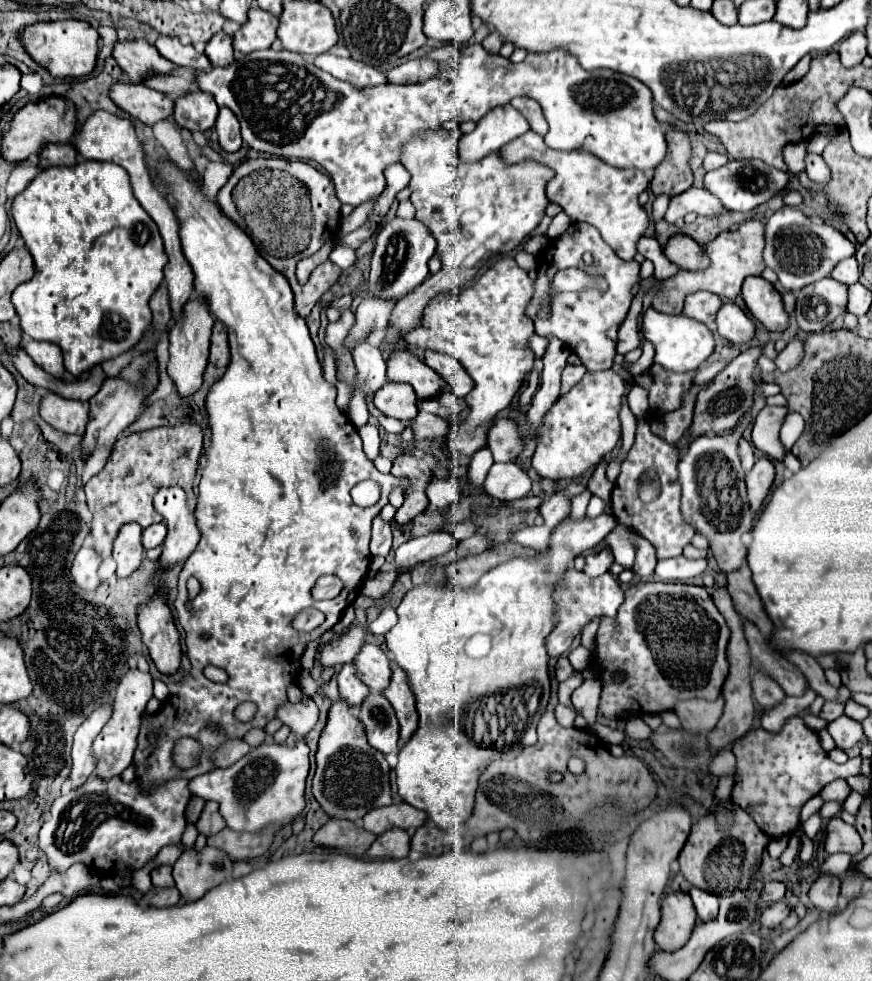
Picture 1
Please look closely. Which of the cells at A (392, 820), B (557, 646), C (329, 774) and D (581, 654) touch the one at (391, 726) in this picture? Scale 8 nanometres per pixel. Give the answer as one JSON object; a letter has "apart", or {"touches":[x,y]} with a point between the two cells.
{"A":"apart","B":"apart","C":{"touches":[366,734]},"D":"apart"}

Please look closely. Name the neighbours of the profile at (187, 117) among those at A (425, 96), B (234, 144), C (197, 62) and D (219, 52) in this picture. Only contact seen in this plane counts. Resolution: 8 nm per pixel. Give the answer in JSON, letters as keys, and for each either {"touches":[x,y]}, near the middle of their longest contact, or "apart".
{"A":{"touches":[211,95]},"B":{"touches":[216,117]},"C":"apart","D":"apart"}

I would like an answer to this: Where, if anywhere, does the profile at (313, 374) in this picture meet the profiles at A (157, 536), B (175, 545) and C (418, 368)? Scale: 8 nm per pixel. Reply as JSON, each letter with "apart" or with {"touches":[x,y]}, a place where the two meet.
{"A":"apart","B":{"touches":[199,531]},"C":"apart"}

